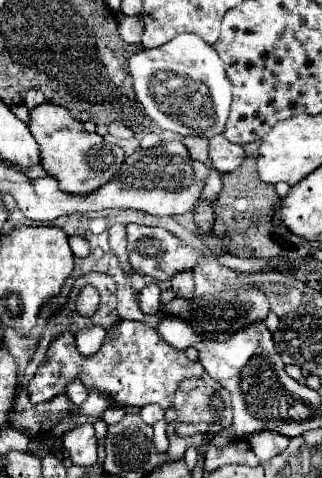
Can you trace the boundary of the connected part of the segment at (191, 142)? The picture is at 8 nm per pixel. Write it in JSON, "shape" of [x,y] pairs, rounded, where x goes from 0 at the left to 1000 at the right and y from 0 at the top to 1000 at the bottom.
{"shape":[[[578,285],[565,289],[565,301],[584,310],[590,326],[615,339],[634,339],[646,343],[646,293],[640,289],[621,289],[621,285]]]}

